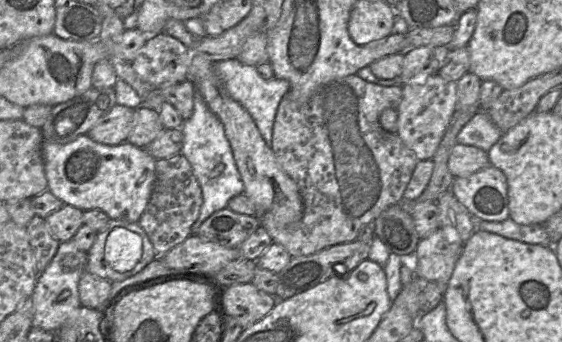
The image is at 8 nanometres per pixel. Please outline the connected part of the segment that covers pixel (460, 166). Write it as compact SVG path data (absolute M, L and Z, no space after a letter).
M456 144L451 150L448 168L454 178L467 177L490 165L488 153L469 145Z

